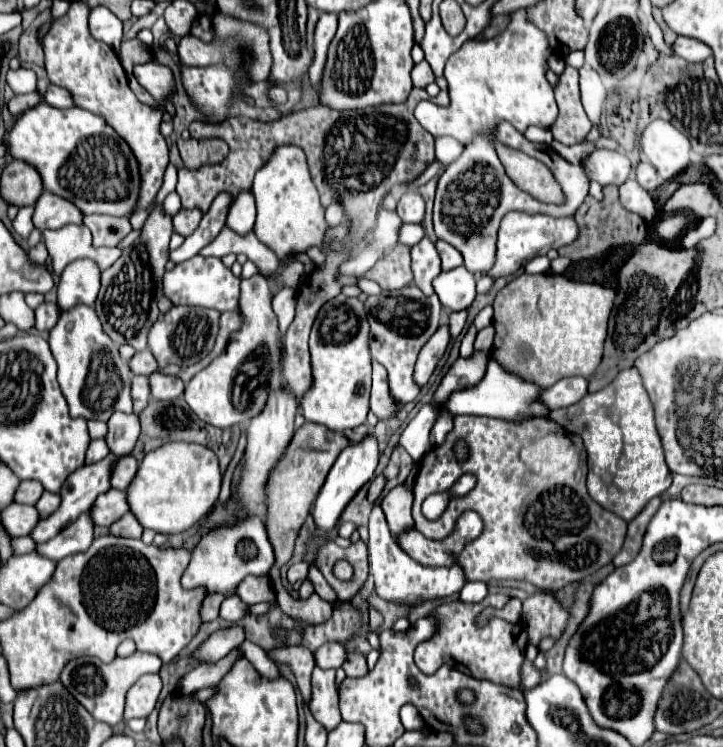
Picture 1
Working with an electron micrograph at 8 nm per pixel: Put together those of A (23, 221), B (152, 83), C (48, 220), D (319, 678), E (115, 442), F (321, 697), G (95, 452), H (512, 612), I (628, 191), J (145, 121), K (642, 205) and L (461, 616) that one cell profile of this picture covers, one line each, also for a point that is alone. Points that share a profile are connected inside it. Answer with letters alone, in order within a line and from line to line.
A
B
C
D F
E
G
H
I K
J
L

